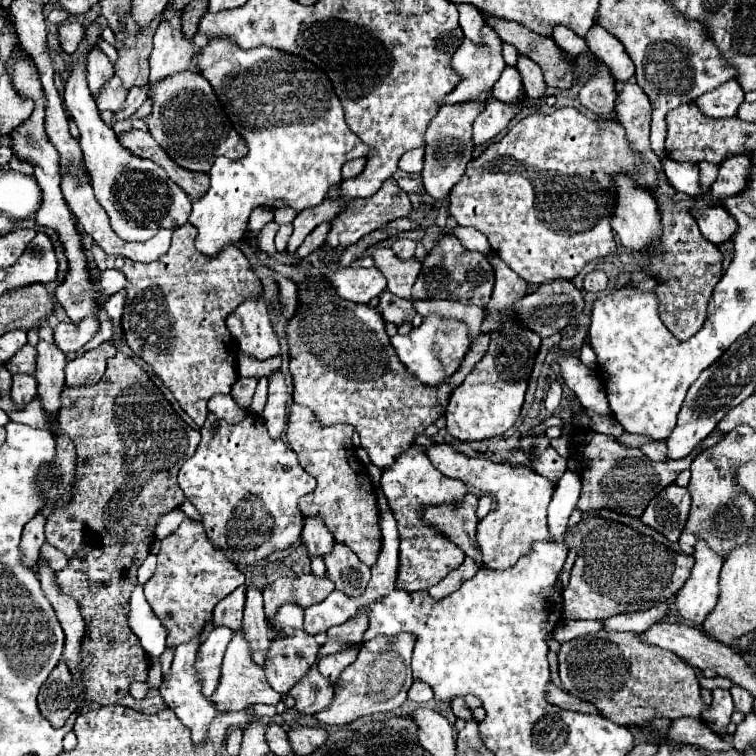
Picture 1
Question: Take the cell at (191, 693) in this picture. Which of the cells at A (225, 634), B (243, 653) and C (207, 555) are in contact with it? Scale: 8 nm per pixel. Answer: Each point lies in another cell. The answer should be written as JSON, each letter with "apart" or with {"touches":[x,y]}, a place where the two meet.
{"A":{"touches":[199,673]},"B":{"touches":[214,704]},"C":{"touches":[187,640]}}

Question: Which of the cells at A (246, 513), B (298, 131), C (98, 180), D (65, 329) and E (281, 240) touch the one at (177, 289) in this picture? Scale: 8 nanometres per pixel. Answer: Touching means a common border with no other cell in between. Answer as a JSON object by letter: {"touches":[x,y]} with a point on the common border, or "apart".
{"A":{"touches":[205,420]},"B":{"touches":[203,252]},"C":{"touches":[180,225]},"D":"apart","E":"apart"}

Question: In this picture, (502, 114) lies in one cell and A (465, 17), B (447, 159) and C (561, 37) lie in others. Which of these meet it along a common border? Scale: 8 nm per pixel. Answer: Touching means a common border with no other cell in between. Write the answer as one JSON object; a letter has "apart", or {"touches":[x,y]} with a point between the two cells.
{"A":"apart","B":{"touches":[473,122]},"C":"apart"}

